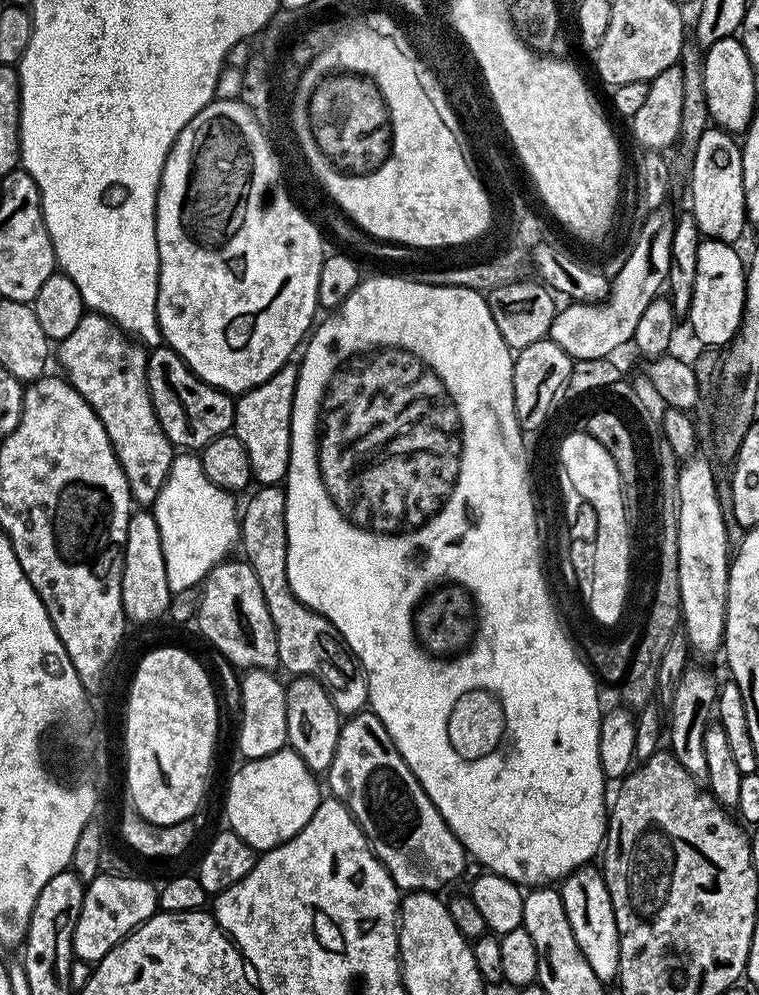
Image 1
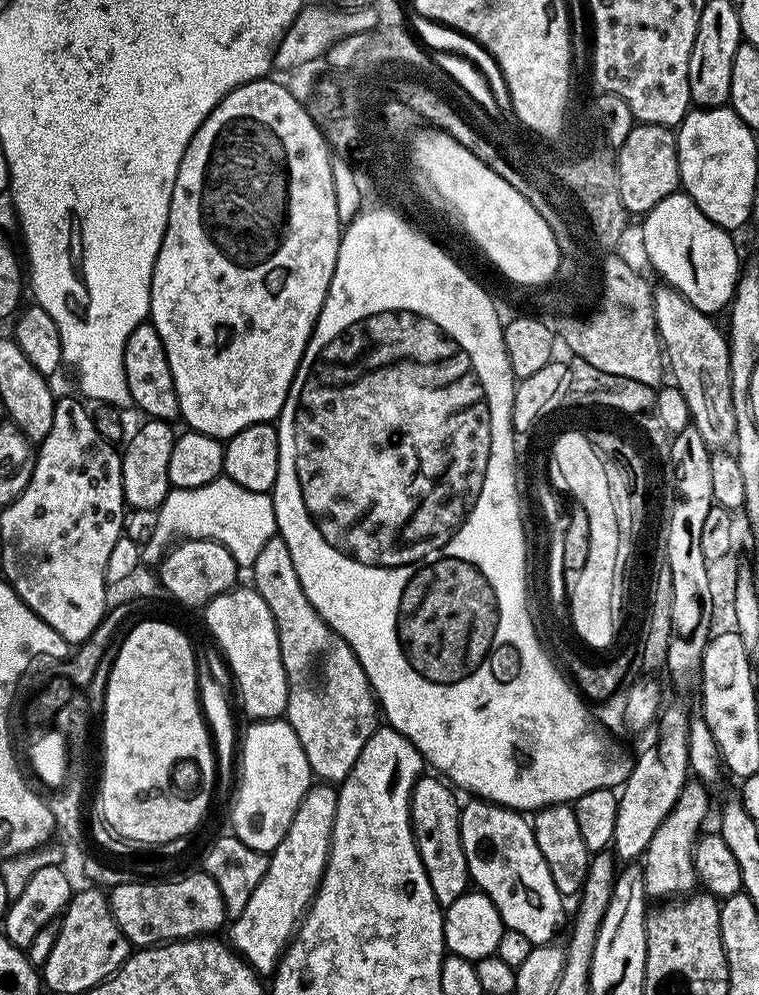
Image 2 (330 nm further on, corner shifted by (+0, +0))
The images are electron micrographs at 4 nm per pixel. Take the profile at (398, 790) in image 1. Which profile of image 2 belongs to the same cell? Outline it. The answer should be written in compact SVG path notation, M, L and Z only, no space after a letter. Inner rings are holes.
M421 775L412 787L412 833L422 866L430 878L430 890L434 890L434 898L438 898L442 906L447 906L470 888L466 854L460 841L461 805L456 804L457 793L439 775L428 775Z

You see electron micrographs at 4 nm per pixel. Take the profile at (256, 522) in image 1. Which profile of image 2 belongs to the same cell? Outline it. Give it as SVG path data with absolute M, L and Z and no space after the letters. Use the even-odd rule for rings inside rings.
M279 534L272 536L270 542L262 546L251 566L250 575L251 587L256 589L262 602L270 606L270 614L278 630L280 657L288 679L288 725L294 734L298 734L298 742L302 742L302 750L306 754L306 762L312 767L313 777L320 782L342 782L350 774L354 762L358 762L362 746L366 746L378 727L378 701L372 683L366 678L366 670L362 662L358 662L354 650L320 617L318 610L314 610L310 598L306 598L298 570L294 570L294 558L290 558L290 546L286 546Z

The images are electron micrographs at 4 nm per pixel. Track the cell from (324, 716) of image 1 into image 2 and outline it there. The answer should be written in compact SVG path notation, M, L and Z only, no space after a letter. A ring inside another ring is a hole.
M328 782L313 783L302 802L298 802L290 830L286 830L282 842L278 842L269 855L266 874L262 874L262 882L258 882L254 894L250 894L246 910L235 916L231 921L232 929L231 924L227 929L226 940L232 951L239 954L261 978L275 973L280 957L312 906L312 899L316 897L328 865L337 810L337 789Z

